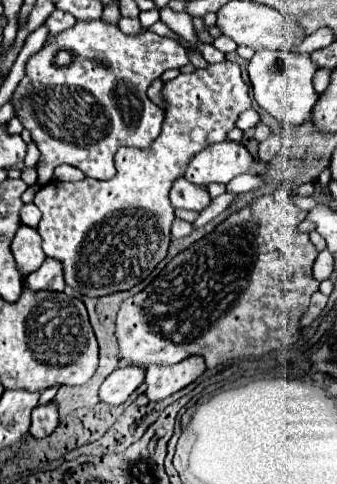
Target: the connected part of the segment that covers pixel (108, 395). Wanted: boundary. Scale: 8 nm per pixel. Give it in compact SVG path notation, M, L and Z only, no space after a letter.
M140 365L118 367L100 387L100 401L108 405L124 403L144 381L146 369Z

